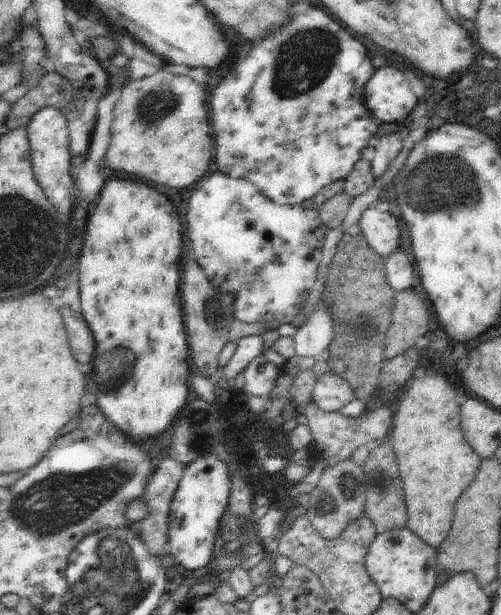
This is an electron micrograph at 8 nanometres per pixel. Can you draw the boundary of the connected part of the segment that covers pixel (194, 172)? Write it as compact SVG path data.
M164 69L124 86L118 104L114 107L114 122L110 124L110 142L103 164L108 164L114 172L134 176L148 184L154 182L178 190L188 186L196 187L200 178L206 174L208 162L212 160L214 154L211 125L208 126L210 112L206 91L191 77L176 75Z

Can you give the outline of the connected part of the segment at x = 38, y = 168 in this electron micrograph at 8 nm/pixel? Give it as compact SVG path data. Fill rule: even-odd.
M42 108L28 123L27 136L31 150L31 166L38 184L42 187L46 198L58 208L60 214L70 214L72 210L70 196L76 194L76 182L71 174L72 154L70 154L67 117L56 108Z

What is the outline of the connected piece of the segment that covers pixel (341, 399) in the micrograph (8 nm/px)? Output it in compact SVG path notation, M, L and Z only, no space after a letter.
M328 372L316 382L312 401L326 411L338 411L355 399L350 383L334 372Z

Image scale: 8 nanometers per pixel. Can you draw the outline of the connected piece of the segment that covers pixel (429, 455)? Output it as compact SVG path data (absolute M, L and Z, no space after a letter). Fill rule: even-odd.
M424 374L419 379L412 376L404 391L404 398L398 403L391 434L387 439L393 444L400 478L403 480L406 527L428 546L438 550L451 529L455 504L464 490L474 482L482 460L468 446L468 442L464 442L464 434L458 432L461 401L456 388L446 376Z

